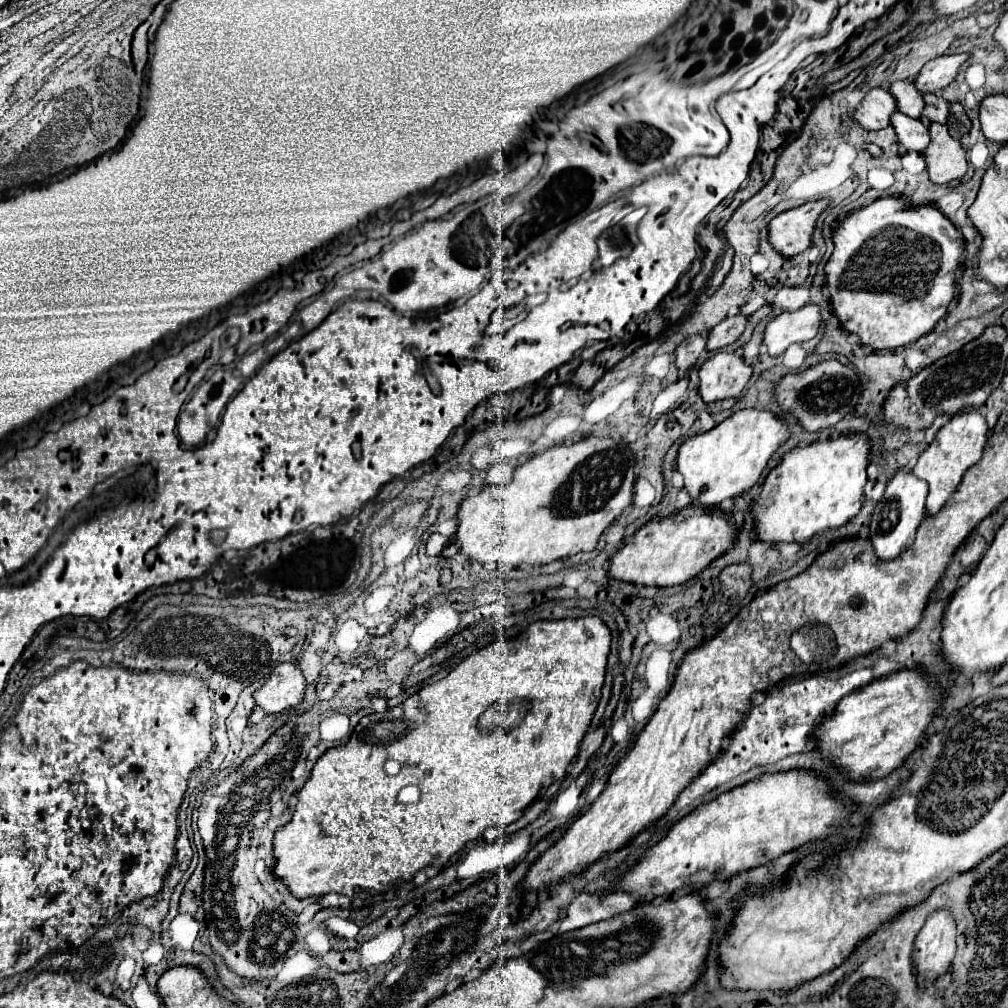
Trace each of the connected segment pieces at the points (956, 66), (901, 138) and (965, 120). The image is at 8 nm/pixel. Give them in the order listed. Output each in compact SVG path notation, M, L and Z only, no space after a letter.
M950 54L930 60L918 74L916 86L920 92L938 92L946 88L960 72L960 66L970 58L970 54Z
M896 112L892 116L892 126L896 130L896 140L906 148L906 150L916 150L916 152L924 152L926 146L930 144L930 134L928 134L928 124L918 120L918 118L910 118L906 114Z
M952 102L950 104L950 112L948 112L948 130L954 138L964 136L966 132L970 132L972 124L968 114L964 112L964 106L960 102Z

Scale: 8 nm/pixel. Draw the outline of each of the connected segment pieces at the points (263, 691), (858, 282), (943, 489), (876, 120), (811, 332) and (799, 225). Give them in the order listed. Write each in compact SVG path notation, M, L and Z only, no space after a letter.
M292 662L278 664L270 674L268 682L254 692L254 700L268 714L278 714L292 706L298 706L304 700L306 680L300 668Z
M878 198L870 206L854 210L834 232L834 252L824 266L826 286L832 294L832 308L840 324L858 334L860 342L874 350L896 350L928 334L946 316L956 296L956 268L964 260L962 232L940 212L938 206L898 208L898 198Z
M962 412L962 414L952 416L936 432L934 442L928 444L922 450L922 454L918 458L918 464L914 466L914 474L930 484L930 492L928 492L928 500L926 500L926 512L930 516L940 512L940 508L956 492L964 472L982 458L982 452L984 452L984 446L986 446L986 438L988 438L986 418L982 414L978 414L978 412Z
M874 88L870 90L858 110L854 112L854 120L866 130L880 130L890 126L890 116L896 112L896 102L888 90Z
M806 304L798 310L782 312L766 326L764 346L768 346L768 354L780 356L790 344L812 340L818 334L820 322L820 306L816 304Z
M814 200L772 218L770 244L774 250L786 258L804 252L812 244L818 216L828 208L828 204L830 200Z

